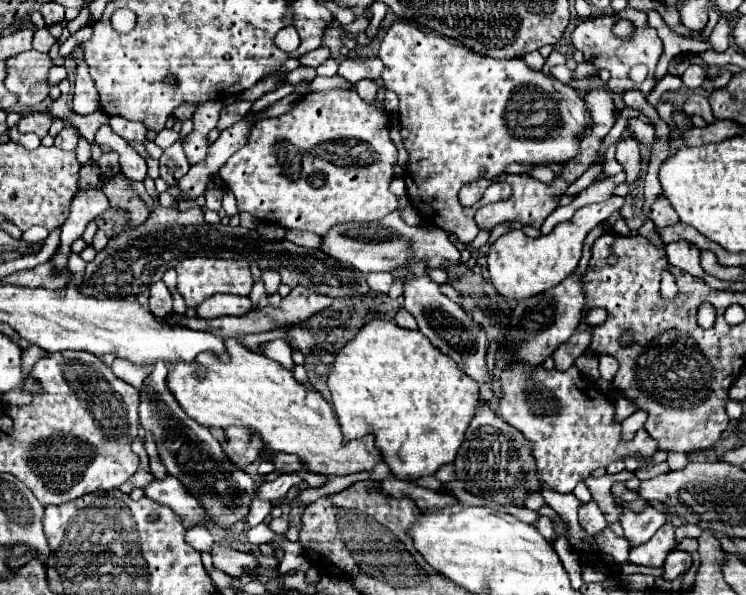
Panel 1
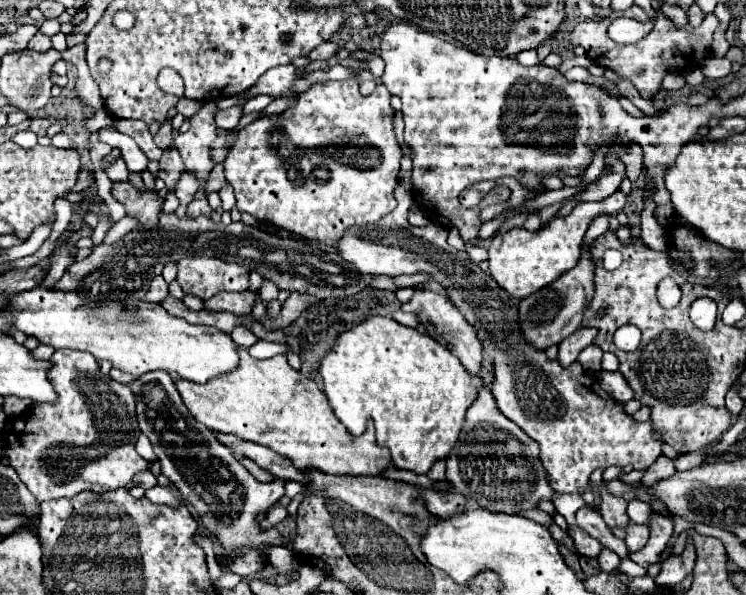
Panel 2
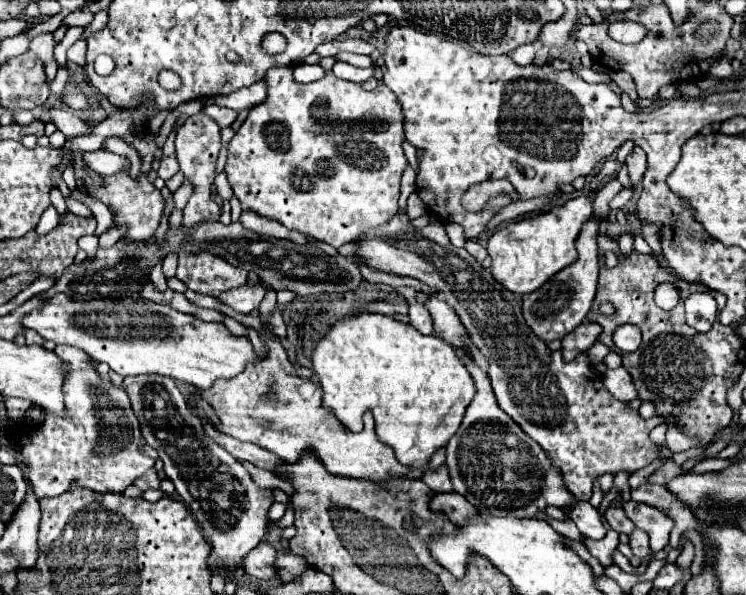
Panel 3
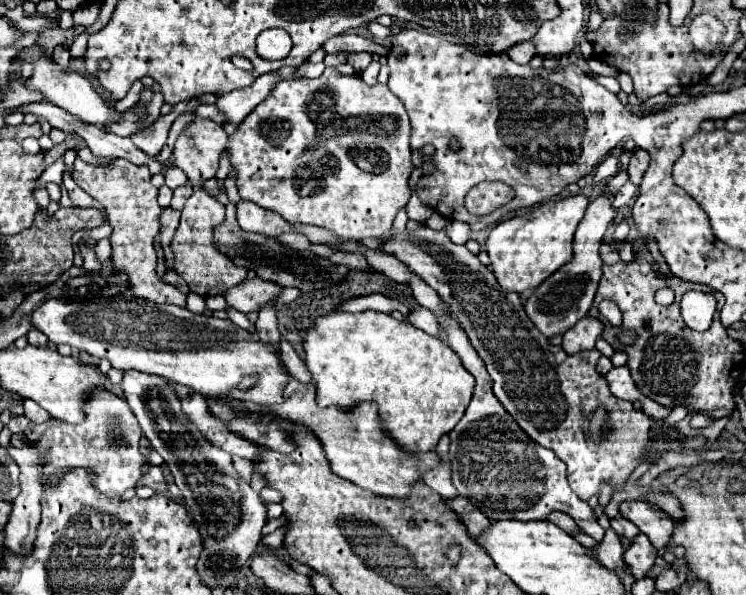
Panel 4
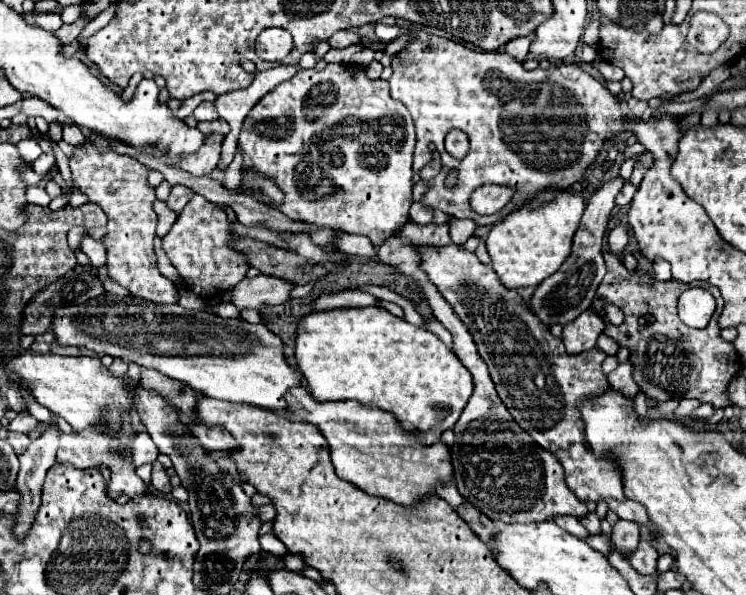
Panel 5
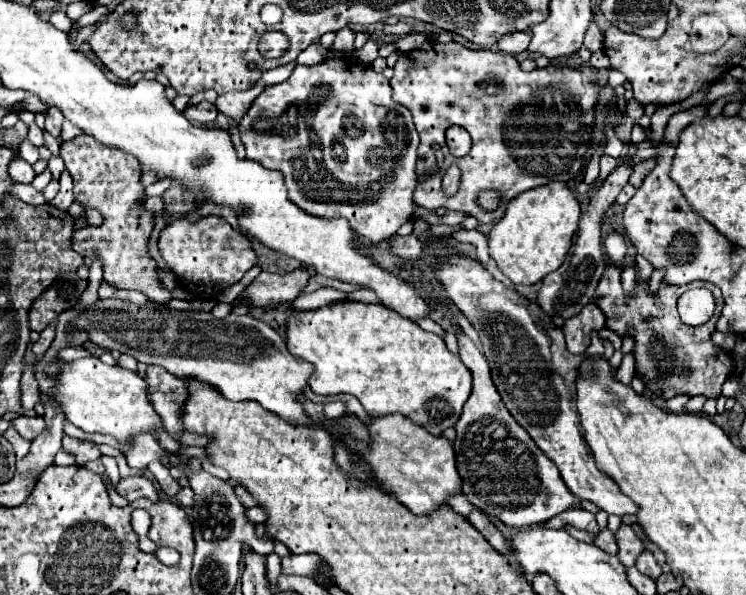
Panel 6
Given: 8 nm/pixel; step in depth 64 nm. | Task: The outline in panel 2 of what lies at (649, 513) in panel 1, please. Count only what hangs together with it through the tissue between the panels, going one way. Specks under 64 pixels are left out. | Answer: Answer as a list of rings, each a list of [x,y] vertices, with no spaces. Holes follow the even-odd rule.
[[[630,522],[630,528],[626,528],[626,546],[630,552],[640,550],[648,542],[648,526],[640,526]]]

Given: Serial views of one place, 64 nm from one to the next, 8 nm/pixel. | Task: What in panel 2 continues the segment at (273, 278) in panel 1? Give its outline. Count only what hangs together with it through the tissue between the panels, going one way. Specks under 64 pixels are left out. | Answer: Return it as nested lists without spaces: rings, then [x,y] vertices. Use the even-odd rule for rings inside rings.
[[[264,282],[262,288],[260,288],[260,300],[262,300],[262,304],[268,306],[272,300],[276,300],[276,296],[278,296],[278,288],[276,288],[276,284],[272,284],[272,282]]]

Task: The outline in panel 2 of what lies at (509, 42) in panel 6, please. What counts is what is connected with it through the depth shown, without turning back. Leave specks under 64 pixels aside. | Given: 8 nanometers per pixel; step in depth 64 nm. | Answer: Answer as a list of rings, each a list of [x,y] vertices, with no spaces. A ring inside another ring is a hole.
[[[524,50],[524,52],[518,52],[518,54],[514,56],[514,60],[520,62],[520,64],[524,64],[524,66],[534,66],[534,64],[540,62],[538,56],[536,56],[536,50]]]

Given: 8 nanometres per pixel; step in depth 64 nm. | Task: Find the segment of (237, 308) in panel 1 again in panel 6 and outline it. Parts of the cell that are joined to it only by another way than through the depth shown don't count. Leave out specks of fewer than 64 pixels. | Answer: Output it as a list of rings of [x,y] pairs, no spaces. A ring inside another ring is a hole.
[[[296,268],[296,272],[286,274],[260,272],[260,276],[246,288],[246,294],[252,306],[278,306],[292,302],[298,294],[302,294],[310,278],[312,274],[304,268]]]

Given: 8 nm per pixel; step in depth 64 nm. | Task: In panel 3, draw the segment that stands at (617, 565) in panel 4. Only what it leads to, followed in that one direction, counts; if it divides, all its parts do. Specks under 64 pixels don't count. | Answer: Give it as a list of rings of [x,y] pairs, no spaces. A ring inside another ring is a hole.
[[[608,530],[608,534],[606,534],[602,540],[590,540],[590,538],[586,538],[584,544],[586,544],[586,548],[590,550],[590,554],[592,554],[594,558],[598,558],[604,568],[608,568],[608,566],[614,564],[614,562],[612,562],[612,552],[618,550],[618,548],[616,548],[618,542],[620,542],[620,540],[618,540],[618,534],[616,534],[614,530]]]

